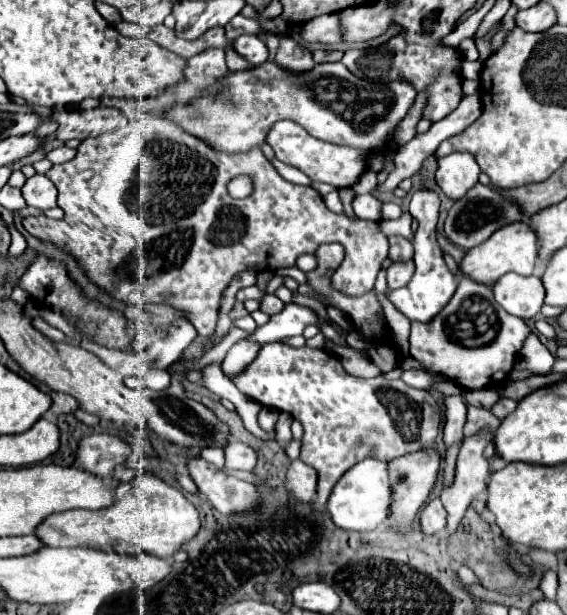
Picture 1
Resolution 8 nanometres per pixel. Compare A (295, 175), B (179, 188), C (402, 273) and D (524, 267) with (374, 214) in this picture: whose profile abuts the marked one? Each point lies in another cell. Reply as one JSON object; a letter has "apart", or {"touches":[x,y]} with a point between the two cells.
{"A":"apart","B":{"touches":[366,219]},"C":"apart","D":"apart"}

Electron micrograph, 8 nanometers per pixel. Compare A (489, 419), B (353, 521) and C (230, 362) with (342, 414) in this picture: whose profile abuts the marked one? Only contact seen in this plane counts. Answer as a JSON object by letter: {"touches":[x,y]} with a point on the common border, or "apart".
{"A":"apart","B":{"touches":[345,473]},"C":{"touches":[248,365]}}

